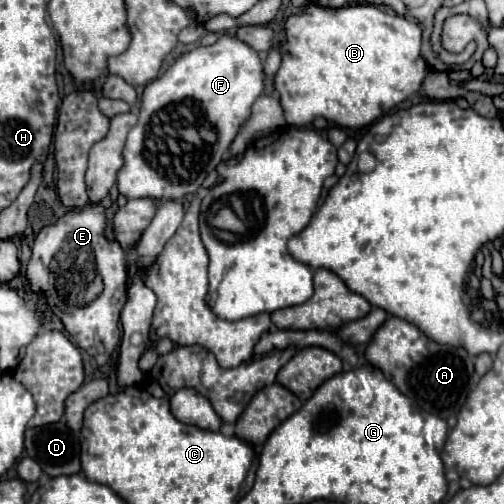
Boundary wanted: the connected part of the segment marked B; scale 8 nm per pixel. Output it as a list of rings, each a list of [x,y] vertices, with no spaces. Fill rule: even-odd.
[[[310,4],[302,14],[286,20],[286,44],[280,48],[282,66],[274,86],[280,94],[284,118],[290,126],[306,126],[316,116],[348,128],[364,128],[376,122],[384,108],[390,112],[422,88],[428,62],[422,56],[422,28],[418,22],[398,16],[388,6],[350,4],[344,8],[322,8]]]

